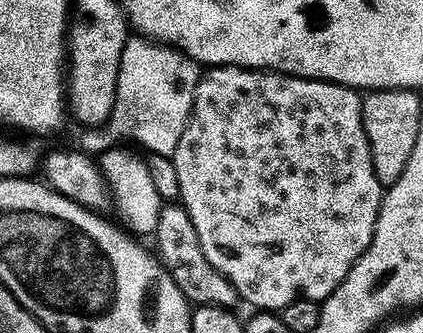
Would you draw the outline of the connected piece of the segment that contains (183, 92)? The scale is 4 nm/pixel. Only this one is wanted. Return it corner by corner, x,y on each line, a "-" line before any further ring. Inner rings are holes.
143,36
129,37
122,48
116,85
117,95
128,94
128,99
114,104
106,130
116,138
133,138
138,145
145,146
148,154
171,156
192,114
192,93
196,91
201,73
197,62
176,47

